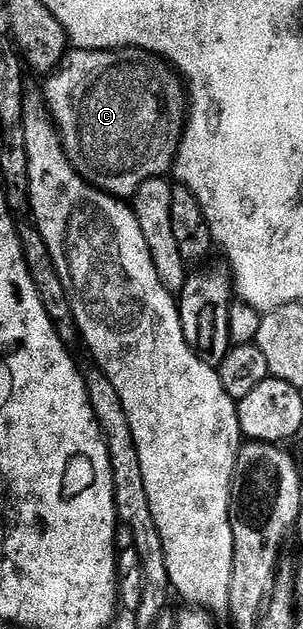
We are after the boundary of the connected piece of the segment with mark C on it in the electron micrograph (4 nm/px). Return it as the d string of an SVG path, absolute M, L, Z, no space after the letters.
M71 49L67 53L63 63L45 79L46 88L44 87L44 95L46 106L50 111L51 117L54 119L55 125L62 138L64 152L68 156L68 160L73 164L78 173L91 182L98 189L106 191L108 194L115 196L130 196L145 184L150 178L163 177L171 169L172 158L169 153L162 156L154 154L154 60L155 54L150 54L147 50L80 50Z

